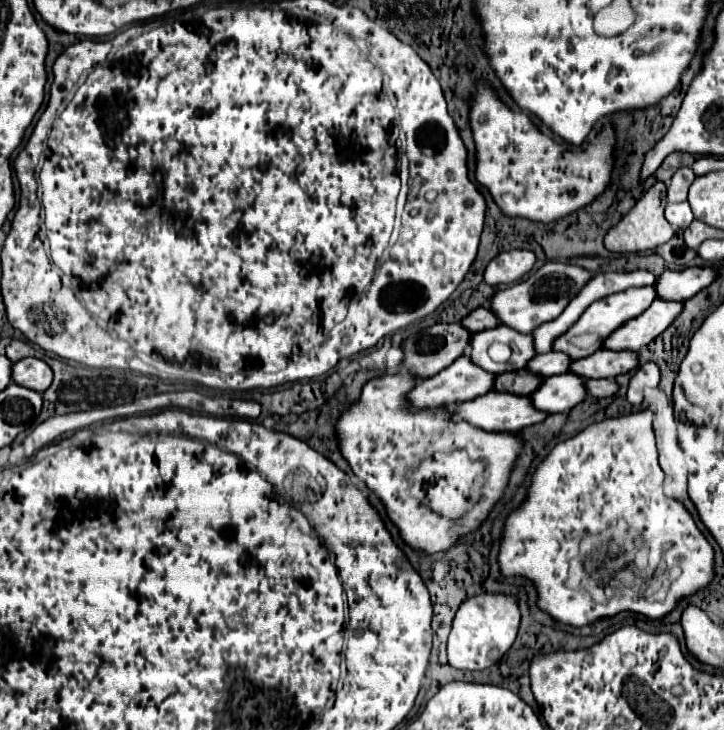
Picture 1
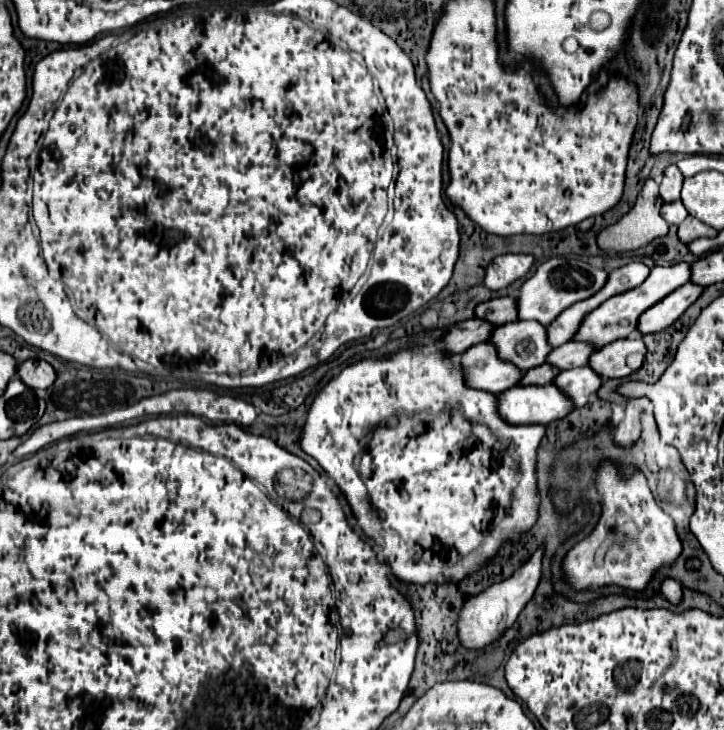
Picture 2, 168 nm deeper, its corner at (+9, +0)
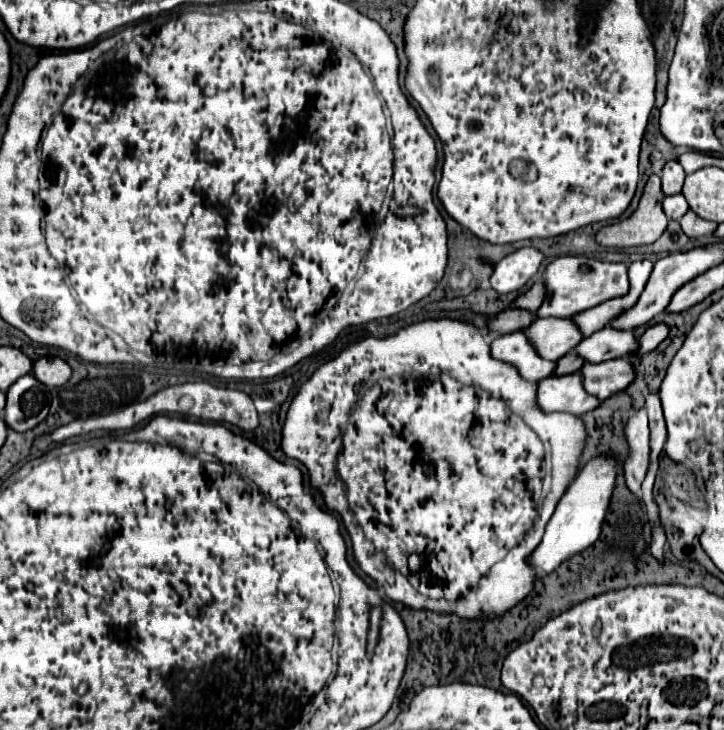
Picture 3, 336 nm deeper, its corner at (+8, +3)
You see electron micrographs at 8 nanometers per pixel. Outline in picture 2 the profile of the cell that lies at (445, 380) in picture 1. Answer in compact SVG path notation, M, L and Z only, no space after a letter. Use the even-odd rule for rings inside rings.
M478 343L462 355L466 383L474 389L502 393L520 383L524 371L496 355L494 343Z

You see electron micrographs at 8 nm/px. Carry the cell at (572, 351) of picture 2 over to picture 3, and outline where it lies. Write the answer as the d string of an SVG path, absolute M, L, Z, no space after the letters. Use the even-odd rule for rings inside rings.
M605 326L589 338L583 338L573 352L577 352L577 356L585 362L599 364L613 358L627 358L633 354L633 348L637 348L637 336L633 332L615 332Z

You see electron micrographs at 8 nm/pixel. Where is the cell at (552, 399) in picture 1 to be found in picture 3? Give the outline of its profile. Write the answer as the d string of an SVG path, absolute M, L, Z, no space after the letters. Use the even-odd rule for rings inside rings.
M623 358L609 360L605 364L585 364L579 372L583 374L585 392L599 400L625 390L627 384L633 382L633 364Z

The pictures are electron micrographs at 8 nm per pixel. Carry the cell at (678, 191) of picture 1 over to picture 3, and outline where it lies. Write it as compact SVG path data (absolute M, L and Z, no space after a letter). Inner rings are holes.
M671 160L665 164L663 172L661 172L661 182L663 182L663 192L667 196L671 194L679 194L681 192L681 186L683 186L683 180L685 180L685 172L681 168L681 164L677 160Z

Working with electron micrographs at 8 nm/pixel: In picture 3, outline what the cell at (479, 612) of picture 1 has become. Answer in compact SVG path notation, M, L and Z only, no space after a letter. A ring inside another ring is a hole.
M607 456L593 458L585 464L585 468L577 474L577 478L569 484L563 498L557 504L555 514L551 516L541 544L529 556L529 564L537 568L539 574L551 574L561 562L571 558L573 554L589 548L601 532L601 522L605 518L605 510L615 486L615 460Z

